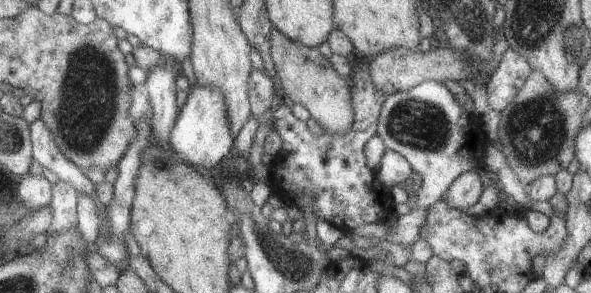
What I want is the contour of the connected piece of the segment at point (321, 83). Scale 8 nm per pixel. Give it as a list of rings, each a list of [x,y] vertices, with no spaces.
[[[273,29],[271,33],[271,57],[277,68],[279,90],[282,99],[290,104],[304,106],[318,124],[330,134],[346,134],[355,121],[351,105],[350,79],[336,72],[329,59],[317,49],[288,39]]]

